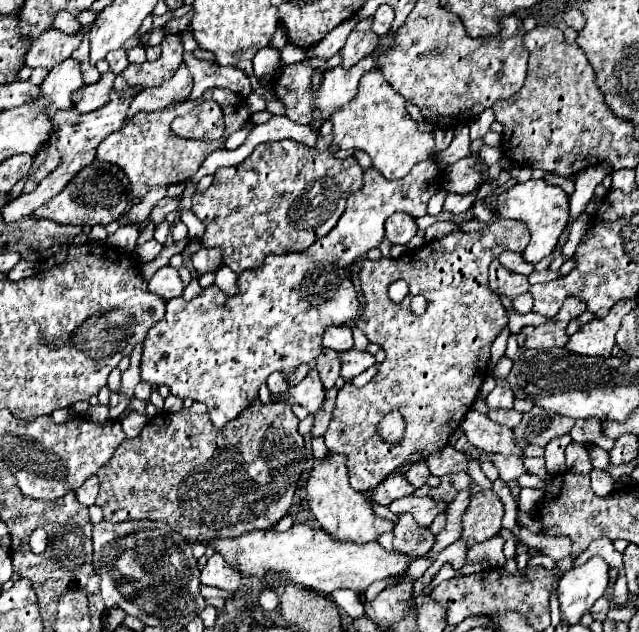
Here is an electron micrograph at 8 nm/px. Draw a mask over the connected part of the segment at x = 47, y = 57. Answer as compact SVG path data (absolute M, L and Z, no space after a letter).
M80 26L80 30L76 34L64 34L56 28L46 30L44 34L40 34L40 38L34 40L30 52L26 54L26 66L30 66L30 68L42 66L42 68L50 70L52 66L56 66L62 60L66 60L68 56L72 56L72 52L80 46L86 32L88 32L86 26Z

